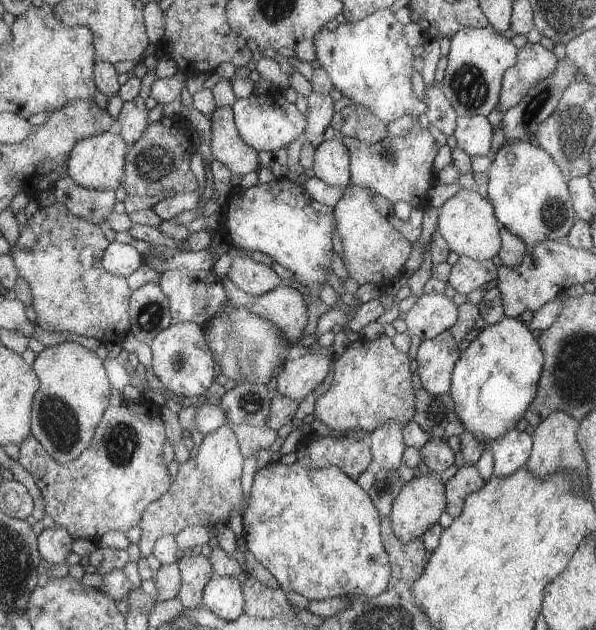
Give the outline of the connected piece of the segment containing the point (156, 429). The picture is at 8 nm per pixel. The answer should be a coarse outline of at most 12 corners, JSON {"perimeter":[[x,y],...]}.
{"perimeter":[[109,406],[59,465],[32,435],[18,462],[76,539],[139,526],[171,488],[165,423]]}

